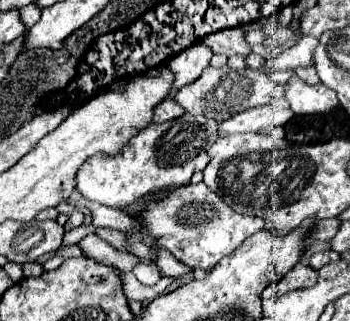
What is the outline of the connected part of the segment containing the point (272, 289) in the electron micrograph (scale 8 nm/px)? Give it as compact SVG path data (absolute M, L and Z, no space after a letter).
M297 263L283 279L279 279L277 283L265 287L263 291L263 299L269 297L281 297L287 291L295 291L295 289L303 289L303 287L311 287L317 283L317 271L311 269L305 263Z

